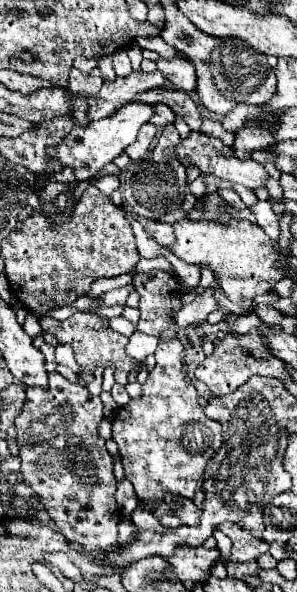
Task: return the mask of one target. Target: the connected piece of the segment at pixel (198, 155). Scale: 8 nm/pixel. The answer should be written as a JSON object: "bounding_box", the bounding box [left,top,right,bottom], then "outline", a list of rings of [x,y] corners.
{"bounding_box":[166,132,270,190],"outline":[[[190,132],[186,140],[182,140],[174,148],[168,148],[166,152],[174,154],[184,166],[196,164],[200,168],[200,172],[204,172],[204,174],[214,174],[214,176],[220,176],[220,178],[230,180],[230,182],[240,182],[240,184],[244,184],[244,186],[248,186],[252,190],[266,186],[266,180],[270,178],[270,174],[266,172],[266,168],[262,164],[258,164],[254,160],[238,160],[238,158],[234,158],[232,150],[228,146],[224,146],[222,140],[206,136],[202,132]]]}

